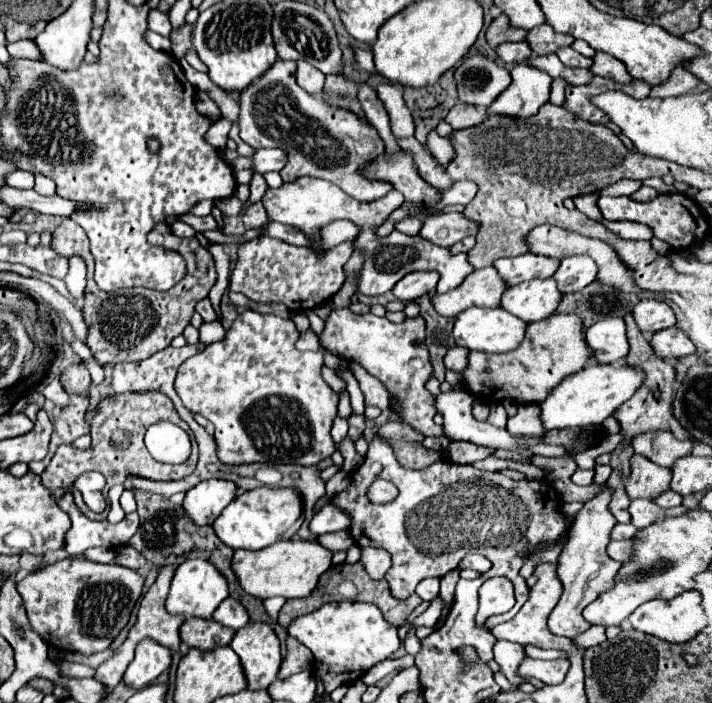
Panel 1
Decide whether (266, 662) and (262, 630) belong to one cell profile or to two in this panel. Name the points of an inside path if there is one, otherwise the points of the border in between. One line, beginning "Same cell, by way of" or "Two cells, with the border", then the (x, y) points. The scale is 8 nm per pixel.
Same cell, by way of (265, 662)

